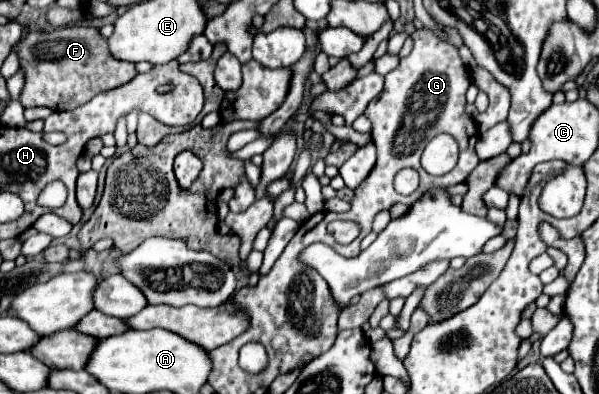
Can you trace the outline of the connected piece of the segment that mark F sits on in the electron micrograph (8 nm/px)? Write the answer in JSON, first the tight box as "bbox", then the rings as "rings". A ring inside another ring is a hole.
{"bbox":[17,26,139,110],"rings":[[[65,26],[43,34],[31,32],[17,50],[25,70],[25,88],[21,92],[21,104],[25,108],[45,106],[51,110],[73,110],[101,92],[131,82],[139,74],[133,62],[113,58],[107,38],[91,26]]]}

